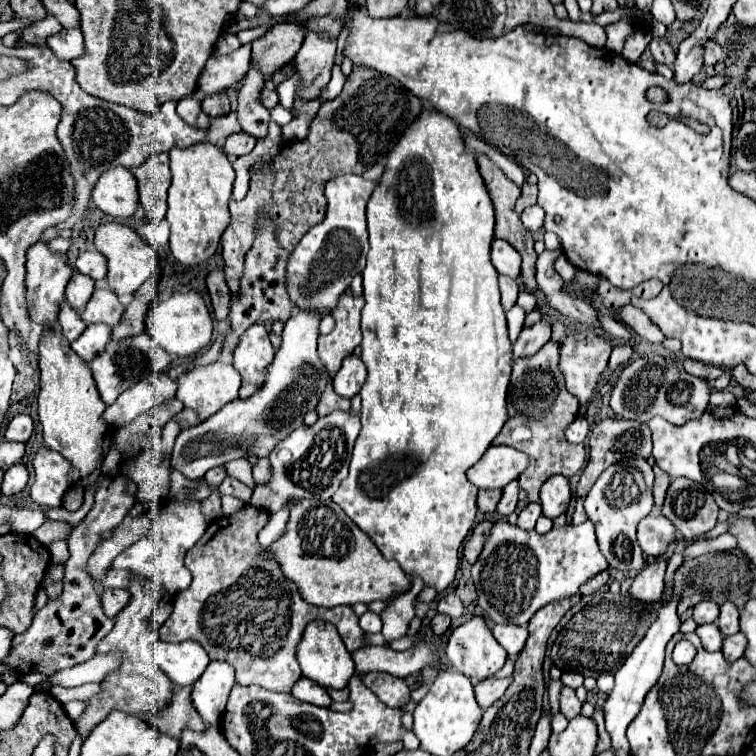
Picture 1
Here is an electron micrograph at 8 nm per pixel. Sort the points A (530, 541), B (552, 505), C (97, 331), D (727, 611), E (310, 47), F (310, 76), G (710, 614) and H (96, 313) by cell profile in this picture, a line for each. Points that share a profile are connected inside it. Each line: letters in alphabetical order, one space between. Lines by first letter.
A
B
C
D
E F
G
H

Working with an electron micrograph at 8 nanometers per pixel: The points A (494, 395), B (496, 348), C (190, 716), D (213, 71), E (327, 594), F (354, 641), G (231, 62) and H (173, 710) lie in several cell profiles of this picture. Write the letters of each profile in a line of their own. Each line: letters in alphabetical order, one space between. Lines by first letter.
A B
C H
D G
E
F

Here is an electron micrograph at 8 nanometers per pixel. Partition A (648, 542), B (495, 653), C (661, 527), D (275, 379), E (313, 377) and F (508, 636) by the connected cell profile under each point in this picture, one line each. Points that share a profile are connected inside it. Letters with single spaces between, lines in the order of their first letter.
A C
B
D E
F

